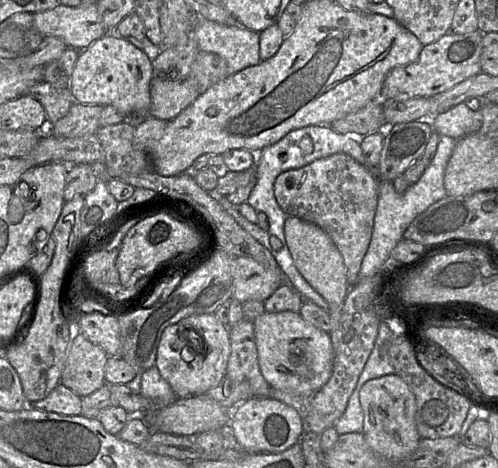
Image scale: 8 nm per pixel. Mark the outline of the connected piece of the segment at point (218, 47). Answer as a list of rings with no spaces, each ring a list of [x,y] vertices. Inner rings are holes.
[[[198,18],[193,39],[199,51],[217,54],[226,60],[227,75],[261,62],[259,33],[242,26],[227,26]]]

